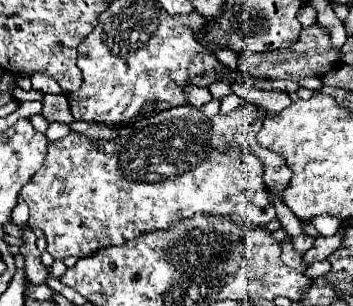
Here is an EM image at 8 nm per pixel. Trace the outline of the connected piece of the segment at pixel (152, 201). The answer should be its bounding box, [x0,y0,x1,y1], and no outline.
[20,103,276,259]

